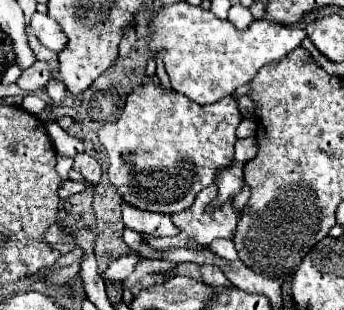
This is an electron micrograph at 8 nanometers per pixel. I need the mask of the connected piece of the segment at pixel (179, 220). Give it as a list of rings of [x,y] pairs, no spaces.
[[[216,184],[208,186],[206,190],[202,190],[202,192],[198,194],[198,198],[194,200],[194,204],[192,204],[188,210],[182,210],[182,212],[178,212],[178,214],[170,214],[172,222],[174,222],[176,228],[180,230],[176,236],[172,236],[172,238],[142,236],[144,242],[146,242],[154,252],[166,252],[166,250],[172,250],[172,248],[188,248],[192,242],[196,242],[198,246],[206,248],[206,246],[210,246],[210,242],[216,240],[216,238],[234,238],[234,232],[236,232],[236,226],[238,226],[238,220],[240,220],[238,210],[234,208],[232,200],[228,200],[228,202],[224,202],[220,208],[208,212],[208,206],[216,200],[216,196],[218,196]]]

